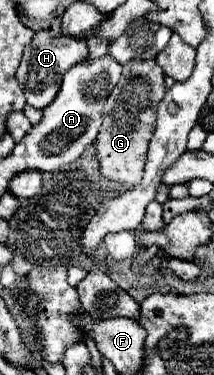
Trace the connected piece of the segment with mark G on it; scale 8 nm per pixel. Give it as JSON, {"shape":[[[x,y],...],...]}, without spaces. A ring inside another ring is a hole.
{"shape":[[[132,59],[124,65],[122,77],[118,85],[112,89],[106,105],[104,105],[104,123],[96,137],[96,155],[100,161],[102,173],[122,183],[122,189],[132,189],[142,179],[142,169],[146,163],[146,149],[150,145],[150,137],[154,135],[156,107],[166,93],[164,71],[156,61]]]}

